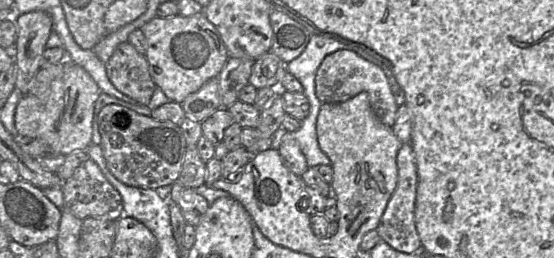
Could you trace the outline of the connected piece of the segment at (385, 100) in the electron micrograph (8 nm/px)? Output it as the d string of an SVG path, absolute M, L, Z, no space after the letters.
M347 49L327 55L317 69L315 77L315 92L321 105L345 102L361 92L366 92L374 113L384 125L390 128L395 124L398 110L396 86L399 87L399 83L385 61L373 63Z

